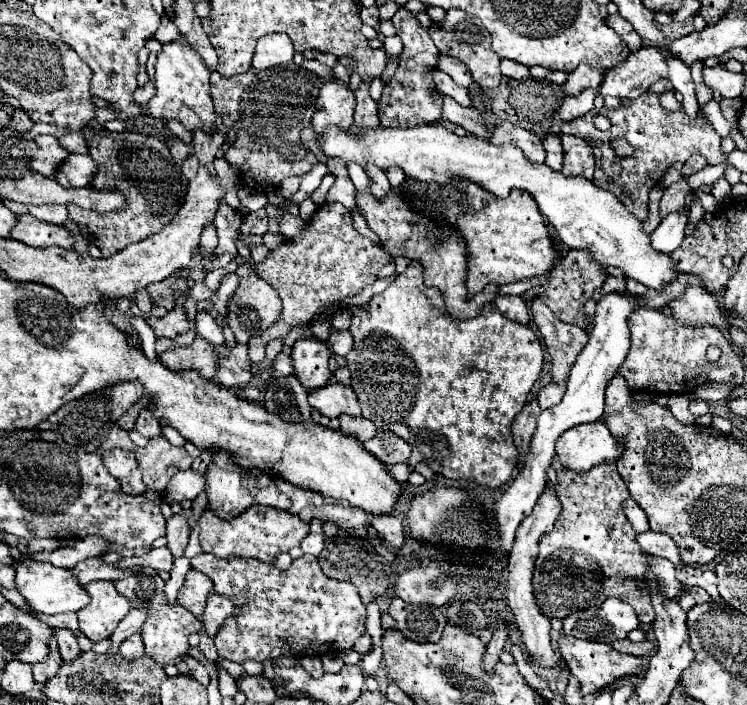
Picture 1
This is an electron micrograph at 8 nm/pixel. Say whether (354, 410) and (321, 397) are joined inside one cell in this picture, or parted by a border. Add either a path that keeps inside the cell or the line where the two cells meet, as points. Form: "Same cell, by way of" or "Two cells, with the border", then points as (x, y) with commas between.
Same cell, by way of (339, 400)

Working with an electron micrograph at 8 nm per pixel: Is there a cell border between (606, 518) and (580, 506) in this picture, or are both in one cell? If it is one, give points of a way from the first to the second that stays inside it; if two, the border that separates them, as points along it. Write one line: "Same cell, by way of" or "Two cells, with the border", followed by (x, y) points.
Same cell, by way of (595, 506)

